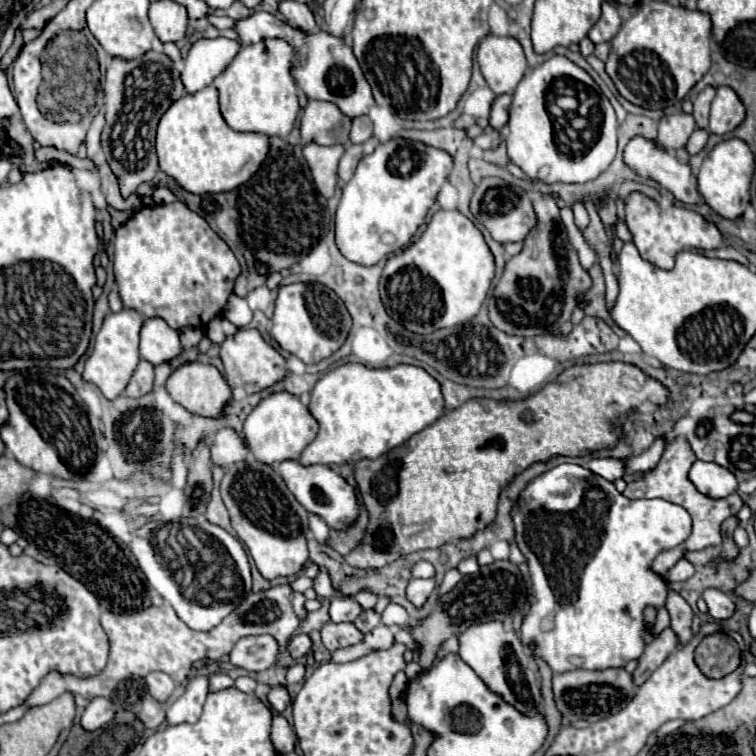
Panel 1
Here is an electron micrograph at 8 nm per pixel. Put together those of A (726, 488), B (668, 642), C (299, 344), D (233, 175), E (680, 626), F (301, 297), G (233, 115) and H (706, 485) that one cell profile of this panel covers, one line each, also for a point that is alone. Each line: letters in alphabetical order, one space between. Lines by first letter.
A H
B
C F
D
E
G

